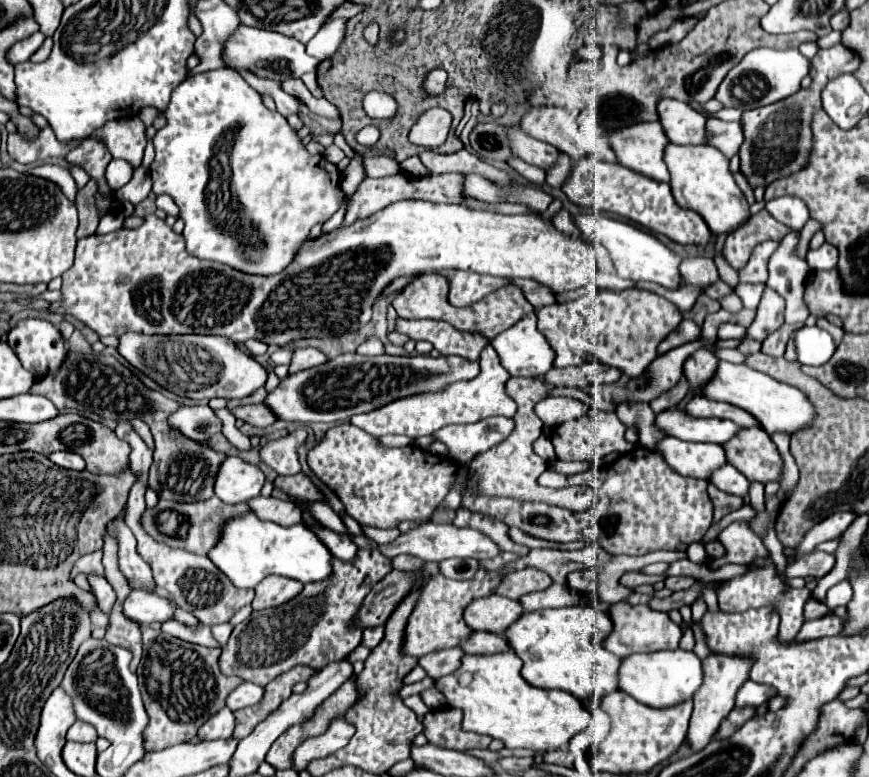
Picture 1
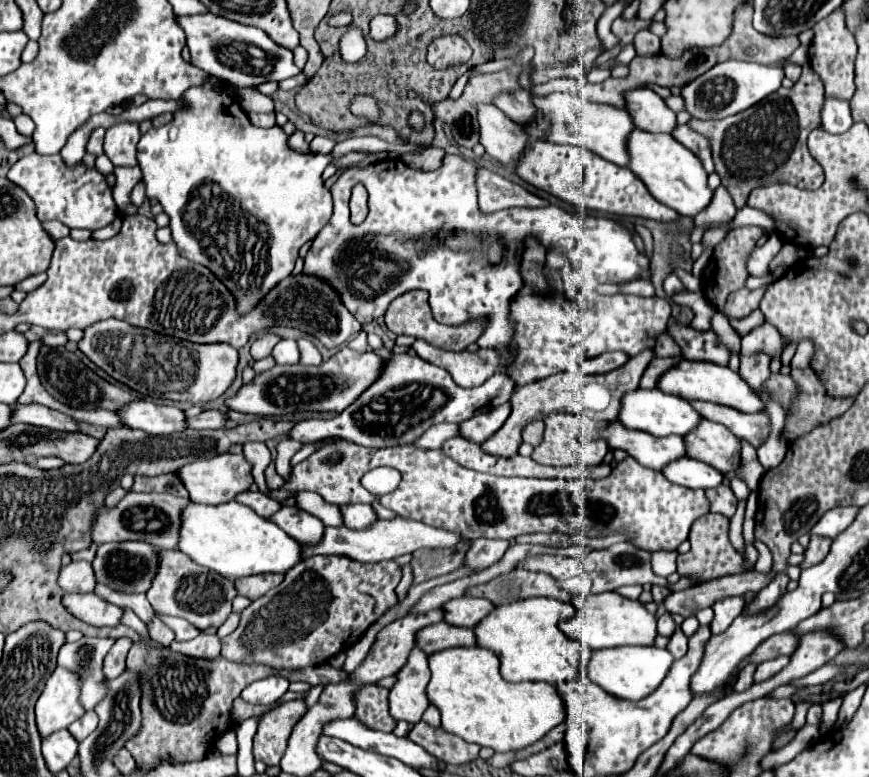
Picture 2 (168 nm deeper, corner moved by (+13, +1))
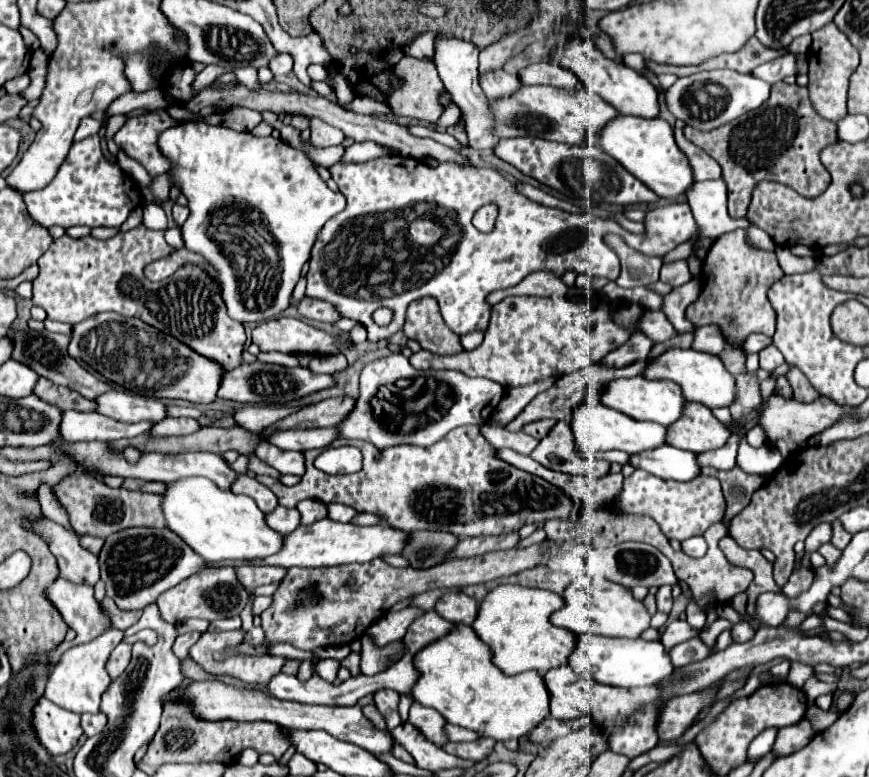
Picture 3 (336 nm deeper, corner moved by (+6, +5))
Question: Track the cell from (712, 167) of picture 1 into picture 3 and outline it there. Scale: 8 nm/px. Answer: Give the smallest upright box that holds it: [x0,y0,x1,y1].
[600,115,694,199]

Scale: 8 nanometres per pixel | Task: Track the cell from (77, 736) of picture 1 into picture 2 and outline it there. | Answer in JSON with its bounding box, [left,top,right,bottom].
[69,711,97,741]

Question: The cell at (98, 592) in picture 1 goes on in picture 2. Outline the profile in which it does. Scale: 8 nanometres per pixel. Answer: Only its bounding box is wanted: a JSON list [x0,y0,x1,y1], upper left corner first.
[57,561,95,593]

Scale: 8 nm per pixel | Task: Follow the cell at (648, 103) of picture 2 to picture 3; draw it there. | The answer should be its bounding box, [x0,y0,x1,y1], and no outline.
[554,39,660,119]

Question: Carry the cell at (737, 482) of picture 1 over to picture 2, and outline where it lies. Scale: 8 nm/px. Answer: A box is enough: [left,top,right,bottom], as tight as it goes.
[661,457,723,489]

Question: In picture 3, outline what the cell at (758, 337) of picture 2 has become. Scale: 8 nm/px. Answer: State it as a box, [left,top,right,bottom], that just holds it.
[758,345,784,371]

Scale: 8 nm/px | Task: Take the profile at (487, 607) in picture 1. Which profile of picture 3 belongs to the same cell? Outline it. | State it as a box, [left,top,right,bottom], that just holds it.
[434,593,478,625]

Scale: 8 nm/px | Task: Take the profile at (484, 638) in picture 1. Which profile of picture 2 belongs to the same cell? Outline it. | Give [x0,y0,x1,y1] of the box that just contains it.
[415,621,475,655]

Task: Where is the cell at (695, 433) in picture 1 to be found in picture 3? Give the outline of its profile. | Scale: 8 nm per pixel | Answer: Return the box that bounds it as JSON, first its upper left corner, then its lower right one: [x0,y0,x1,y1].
[602,377,684,425]

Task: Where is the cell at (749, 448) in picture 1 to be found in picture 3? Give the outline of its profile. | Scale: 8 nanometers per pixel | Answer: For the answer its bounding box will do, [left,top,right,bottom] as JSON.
[668,403,730,453]

